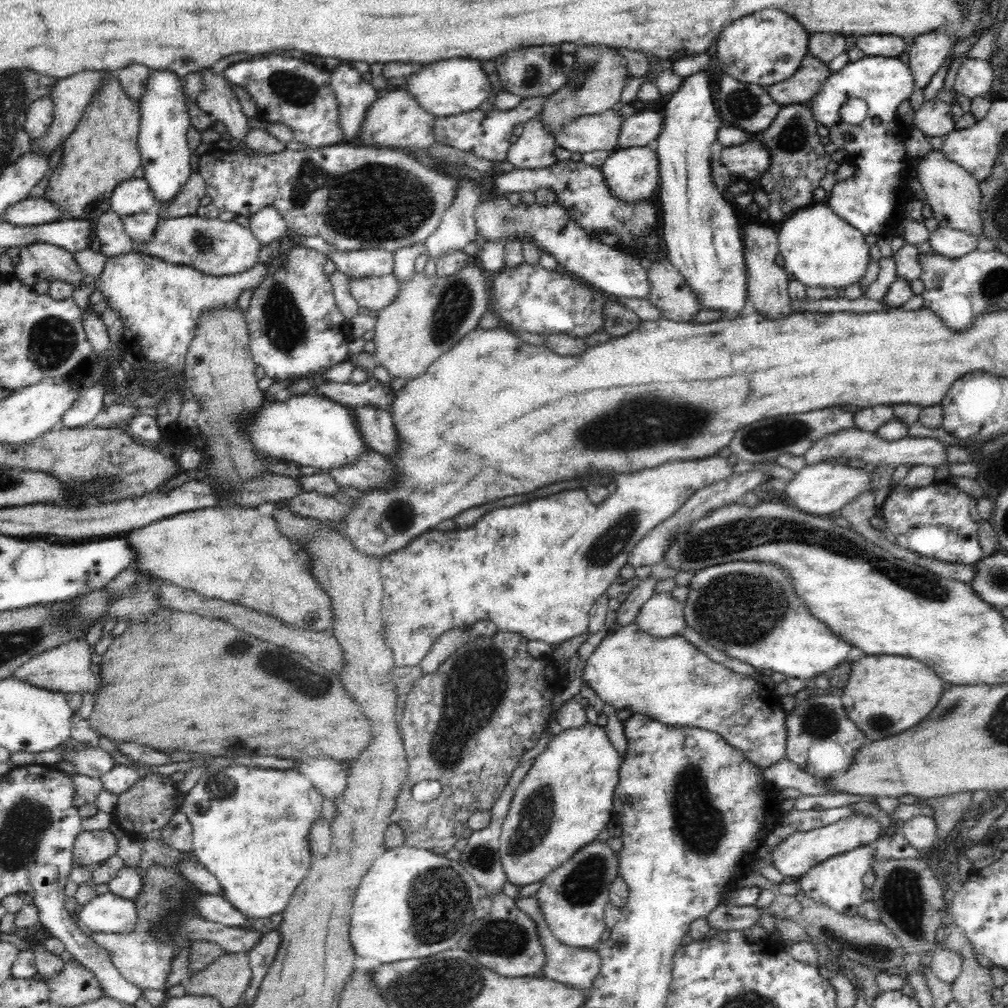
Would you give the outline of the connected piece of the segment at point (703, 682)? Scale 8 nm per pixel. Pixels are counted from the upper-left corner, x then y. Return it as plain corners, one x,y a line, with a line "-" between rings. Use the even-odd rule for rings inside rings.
634,620
601,640
590,654
581,680
594,689
604,704
608,702
616,710
628,709
675,727
693,726
718,733
728,744
744,752
748,760
761,770
774,766
786,757
787,713
780,706
779,698
774,696
772,689
768,696
767,687
762,682
758,683
749,675
736,673
710,660
704,652
700,652
680,635
655,637
647,631
640,630

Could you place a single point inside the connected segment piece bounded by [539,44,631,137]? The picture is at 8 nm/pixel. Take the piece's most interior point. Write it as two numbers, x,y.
602,73

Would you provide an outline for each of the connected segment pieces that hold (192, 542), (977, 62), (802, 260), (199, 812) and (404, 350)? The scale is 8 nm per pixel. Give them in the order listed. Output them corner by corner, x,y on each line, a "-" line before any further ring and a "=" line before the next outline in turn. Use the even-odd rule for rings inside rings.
270,506
208,507
206,510
182,512
170,518
150,523
128,534
130,545
139,557
139,574
148,574
158,581
168,581
183,589
190,589
206,598
242,604
250,610
274,616
286,624
312,632
332,629
332,599
314,578
306,563
299,561
291,540
277,527
270,514
=
965,58
958,68
953,89
968,98
994,91
995,74
988,59
=
815,203
804,207
782,220
778,230
779,253
784,257
783,268
790,272
794,279
804,287
847,289
853,284
861,282
866,274
870,262
869,245
866,244
862,234
857,228
850,226
840,218
826,203
=
210,766
202,772
198,783
184,794
181,804
193,829
193,852
214,874
224,892
224,898
248,920
270,918
286,909
297,886
311,867
308,834
322,815
324,794
297,770
249,768
248,766
=
476,260
471,261
458,270
456,274
448,277
438,277
435,273
429,274
426,270
415,273
409,282
400,283
401,290
397,300
390,307
378,311
375,324
375,358
378,364
389,372
389,380
402,378
406,381
422,376
444,352
456,346
463,336
474,328
478,328
479,321
486,311
490,310
490,290
486,287
484,270

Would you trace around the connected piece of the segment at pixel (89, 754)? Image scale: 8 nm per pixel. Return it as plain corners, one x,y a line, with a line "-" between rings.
86,744
85,749
74,751
67,749
63,752
62,761
69,761
75,766
78,774
100,779
110,770
116,768
116,762
109,752
100,747
91,747

